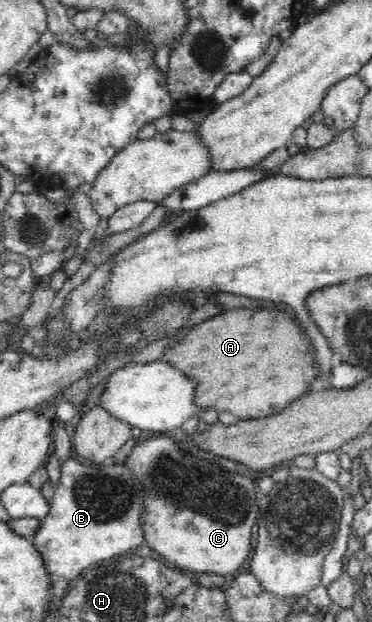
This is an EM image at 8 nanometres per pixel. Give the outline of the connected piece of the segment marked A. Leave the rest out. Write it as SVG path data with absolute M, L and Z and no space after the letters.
M241 307L221 311L190 327L181 338L165 348L158 360L169 363L185 377L195 381L193 405L197 405L197 409L231 412L241 421L277 414L295 398L318 387L319 369L309 337L295 320L276 309Z

